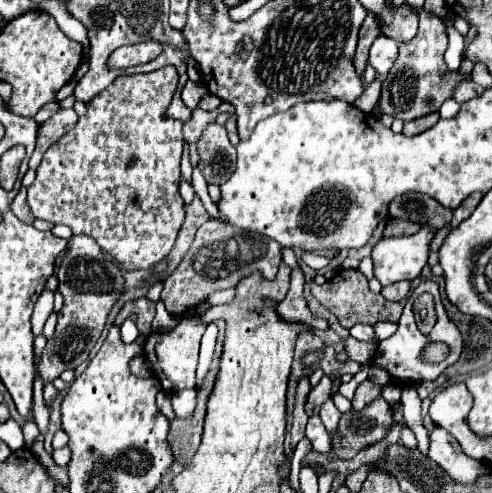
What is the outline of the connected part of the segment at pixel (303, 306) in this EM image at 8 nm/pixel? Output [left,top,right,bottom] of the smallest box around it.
[275,269,329,331]

